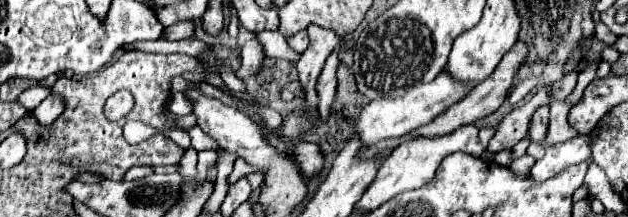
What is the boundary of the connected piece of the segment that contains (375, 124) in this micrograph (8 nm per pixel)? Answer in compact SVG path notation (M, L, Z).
M443 71L431 83L411 87L403 97L369 101L361 109L359 117L355 119L355 129L353 131L363 145L373 145L381 139L399 137L399 135L405 135L405 133L413 131L415 127L421 127L421 125L429 123L429 119L435 119L435 115L439 115L441 111L445 111L445 107L457 103L465 95L467 95L467 91L461 91L461 87L457 87L457 83L453 83L453 79L449 79L449 75L445 75L445 71Z

